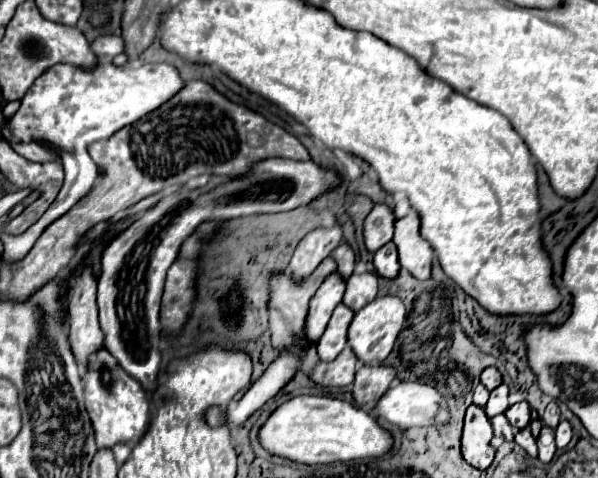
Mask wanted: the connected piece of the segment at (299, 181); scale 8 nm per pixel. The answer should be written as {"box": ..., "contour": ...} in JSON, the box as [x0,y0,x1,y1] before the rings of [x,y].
{"box":[98,158,340,392],"contour":[[[266,158],[266,160],[254,162],[246,176],[238,176],[238,178],[232,178],[228,182],[222,182],[208,192],[200,192],[200,188],[188,188],[184,184],[174,194],[164,196],[160,202],[156,202],[146,212],[136,216],[136,220],[128,228],[124,228],[120,234],[116,234],[112,238],[112,242],[108,242],[108,246],[102,252],[100,278],[98,278],[98,300],[100,300],[100,326],[104,332],[104,346],[108,346],[112,356],[118,360],[118,364],[128,374],[132,374],[132,378],[136,378],[150,392],[156,390],[156,382],[158,382],[156,378],[158,378],[158,370],[160,370],[160,350],[158,350],[160,298],[164,292],[168,268],[178,258],[180,246],[204,222],[212,222],[212,220],[226,222],[226,220],[242,218],[242,216],[284,212],[284,210],[292,210],[298,206],[306,206],[308,202],[312,202],[320,194],[320,190],[330,188],[330,186],[338,186],[338,182],[340,180],[334,172],[322,170],[314,162],[296,162],[296,160],[288,160],[288,158]]]}

